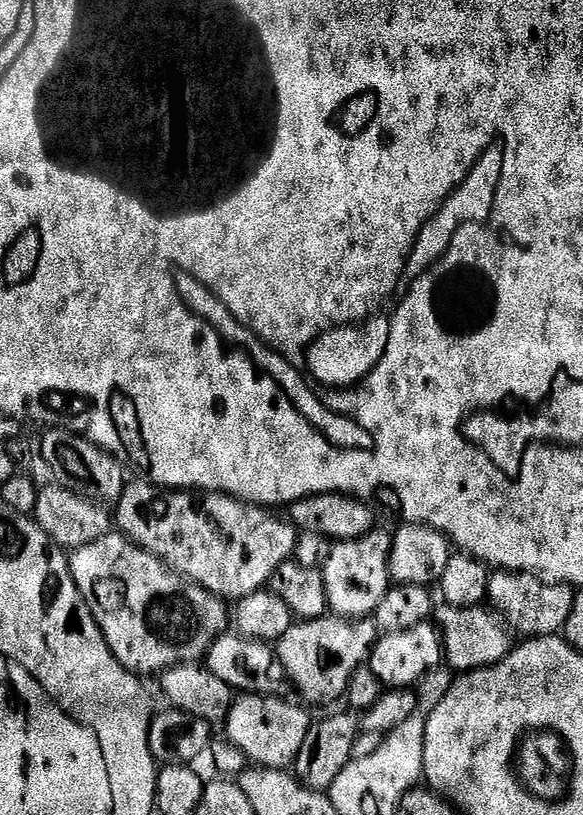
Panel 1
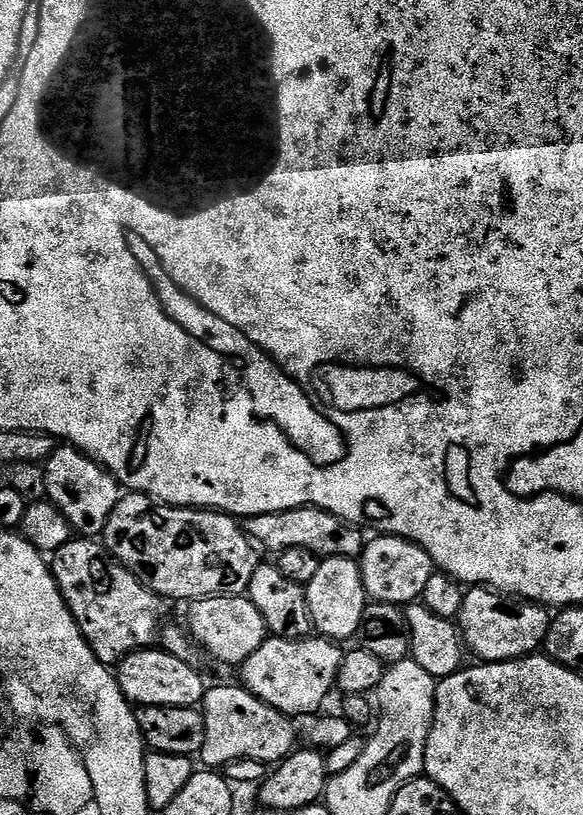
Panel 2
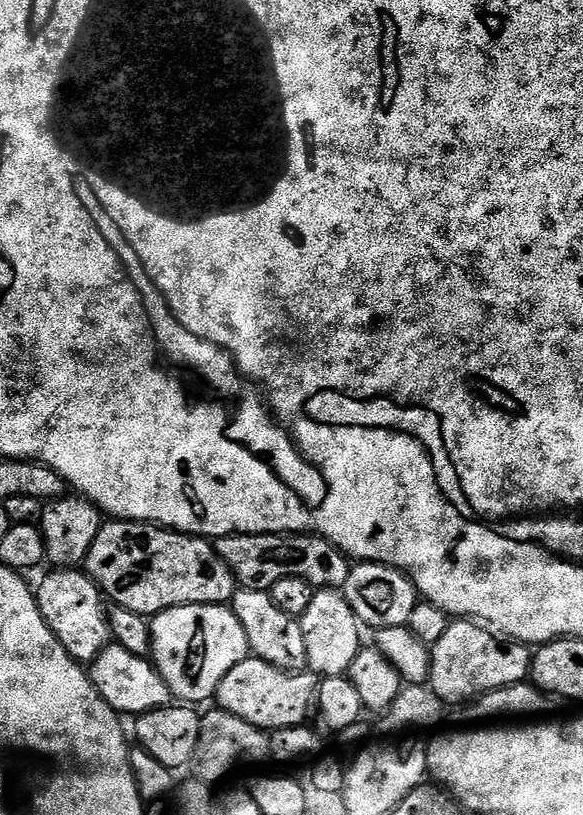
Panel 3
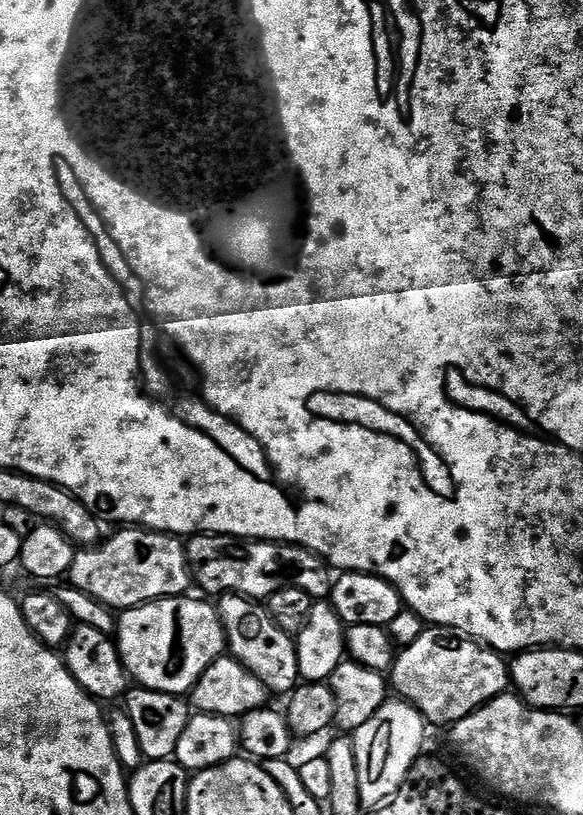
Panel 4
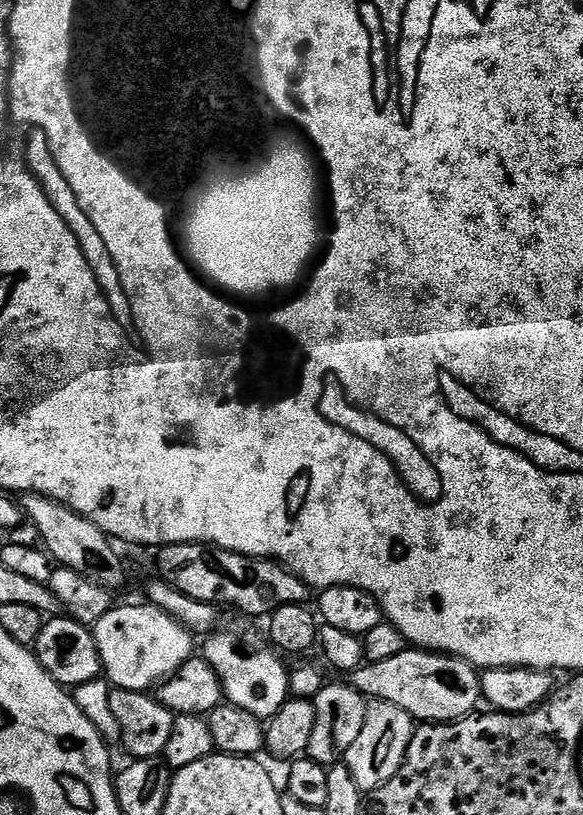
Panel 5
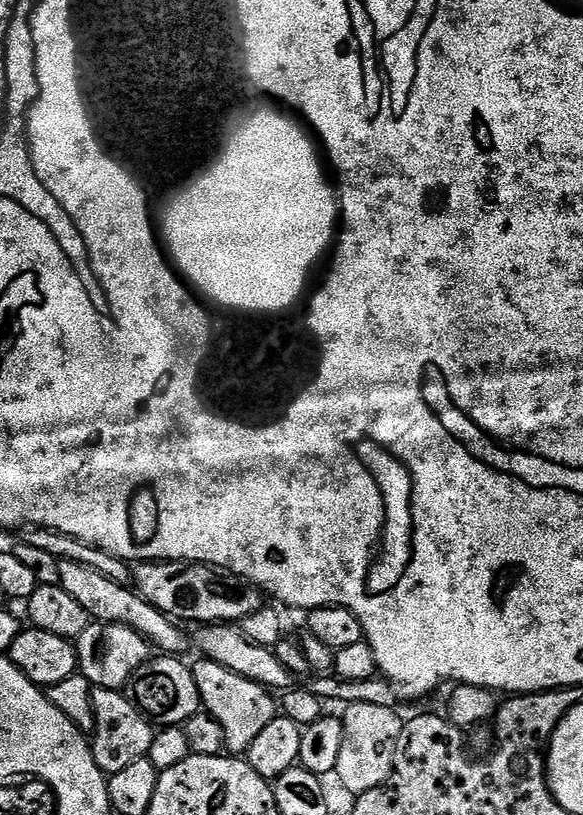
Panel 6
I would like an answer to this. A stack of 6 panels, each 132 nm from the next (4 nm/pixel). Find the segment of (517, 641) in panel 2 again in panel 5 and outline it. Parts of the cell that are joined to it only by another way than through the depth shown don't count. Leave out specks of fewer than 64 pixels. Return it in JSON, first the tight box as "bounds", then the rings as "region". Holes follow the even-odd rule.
{"bounds":[350,650,481,724],"region":[[[405,650],[395,658],[386,662],[365,662],[358,670],[350,673],[351,687],[357,688],[369,701],[393,704],[406,714],[410,714],[413,721],[430,724],[451,724],[454,720],[463,720],[465,716],[473,715],[477,711],[476,703],[481,703],[480,672],[460,660],[456,656],[445,656],[438,652],[425,652],[423,650]]]}

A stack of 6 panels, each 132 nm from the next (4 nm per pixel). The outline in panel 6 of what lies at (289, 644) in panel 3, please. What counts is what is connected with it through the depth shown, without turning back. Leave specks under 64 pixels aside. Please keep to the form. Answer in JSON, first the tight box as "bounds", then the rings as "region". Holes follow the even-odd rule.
{"bounds":[191,659,278,754],"region":[[[197,659],[197,664],[191,665],[194,674],[194,682],[198,682],[198,692],[200,694],[200,703],[203,711],[209,716],[213,716],[218,722],[220,731],[224,734],[224,747],[229,753],[244,754],[247,753],[250,742],[254,742],[254,738],[258,738],[258,734],[262,734],[262,730],[266,726],[270,726],[270,722],[275,720],[278,715],[278,700],[276,700],[271,691],[264,685],[254,682],[250,678],[242,678],[242,674],[234,674],[234,670],[226,670],[226,666],[218,666],[218,662]]]}

